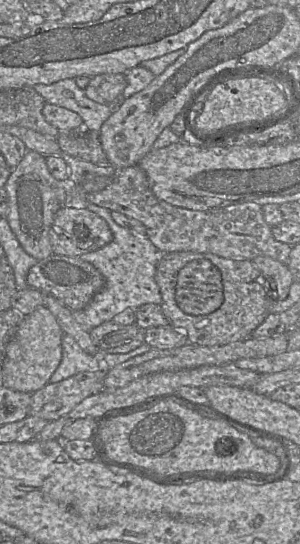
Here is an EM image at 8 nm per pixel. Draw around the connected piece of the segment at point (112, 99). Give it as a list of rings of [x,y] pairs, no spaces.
[[[123,73],[100,74],[91,78],[85,93],[94,102],[116,106],[126,86],[127,80]]]

